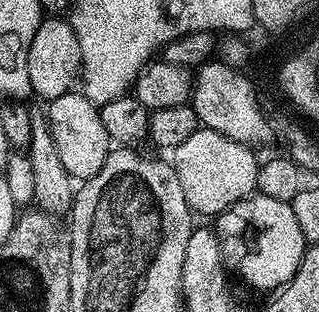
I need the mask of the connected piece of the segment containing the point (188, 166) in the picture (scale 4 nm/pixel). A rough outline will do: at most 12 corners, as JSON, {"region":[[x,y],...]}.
{"region":[[204,127],[171,151],[190,210],[254,196],[259,157]]}

